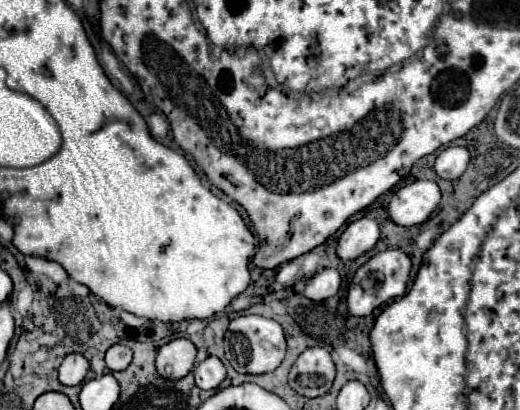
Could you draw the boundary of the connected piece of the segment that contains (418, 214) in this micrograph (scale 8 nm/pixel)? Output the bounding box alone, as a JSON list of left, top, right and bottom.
[388,180,438,226]

